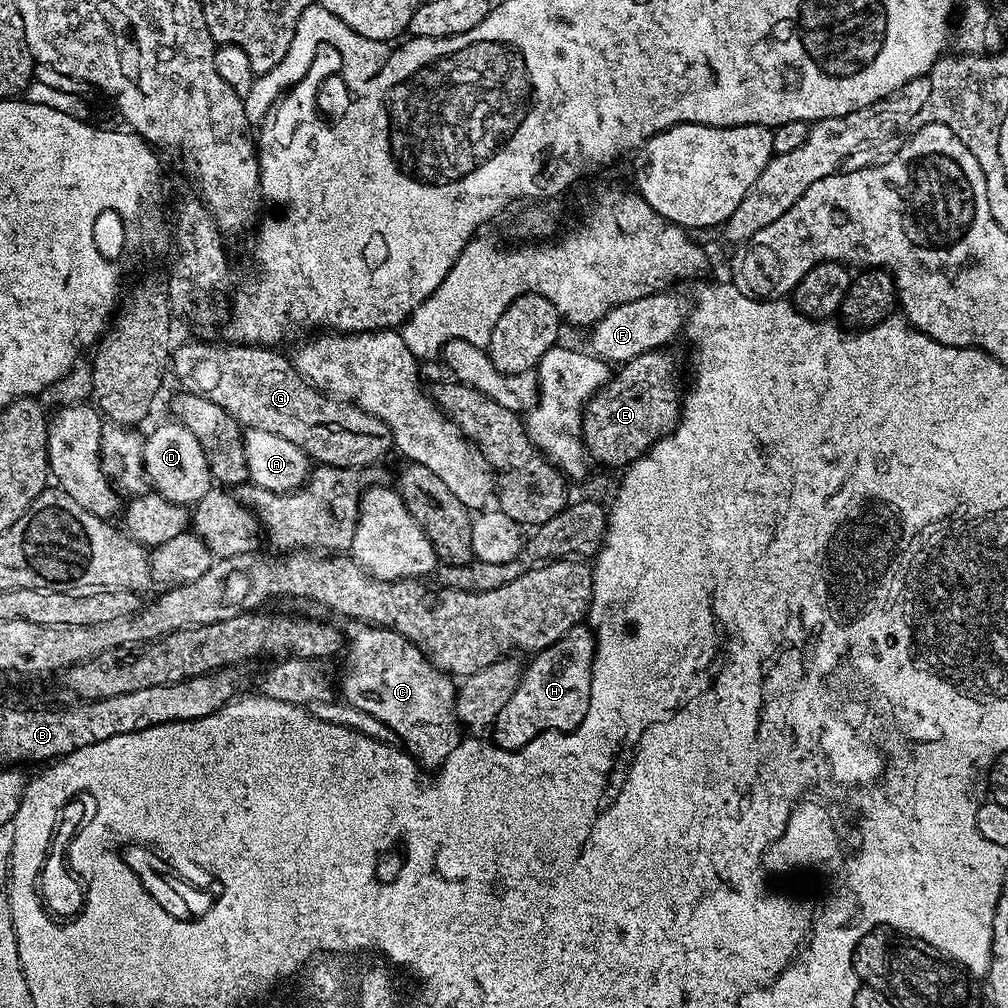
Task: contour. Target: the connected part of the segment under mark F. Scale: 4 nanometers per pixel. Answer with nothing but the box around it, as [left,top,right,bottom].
[590,290,686,366]

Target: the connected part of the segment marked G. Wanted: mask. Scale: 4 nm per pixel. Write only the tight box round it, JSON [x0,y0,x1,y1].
[172,344,393,469]

